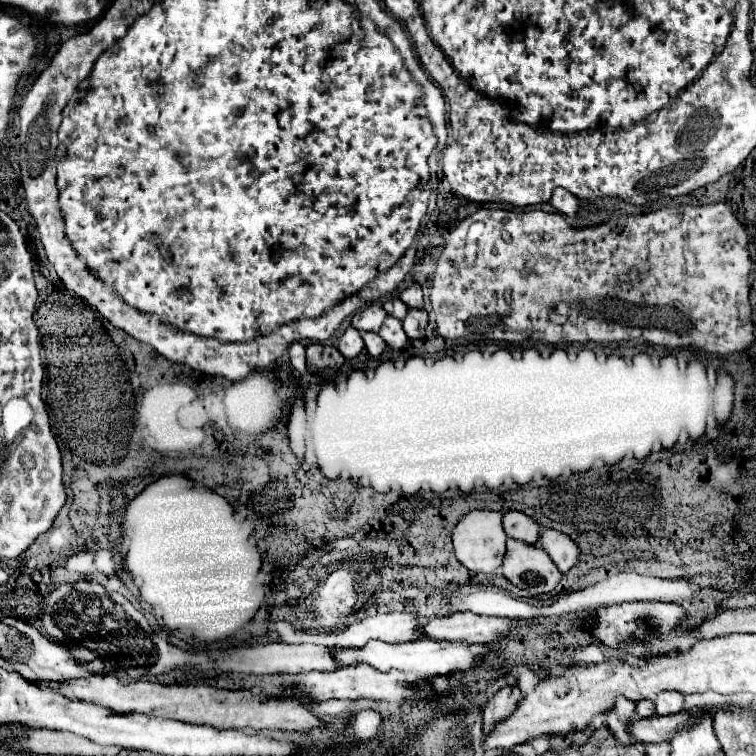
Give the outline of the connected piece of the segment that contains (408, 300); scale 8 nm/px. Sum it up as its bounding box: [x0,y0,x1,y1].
[399,284,423,308]

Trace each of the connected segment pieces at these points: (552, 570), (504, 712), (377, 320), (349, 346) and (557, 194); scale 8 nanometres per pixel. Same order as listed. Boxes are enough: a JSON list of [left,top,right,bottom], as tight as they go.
[[501,540,561,596],[483,682,521,734],[351,302,387,332],[339,326,365,358],[549,188,579,216]]

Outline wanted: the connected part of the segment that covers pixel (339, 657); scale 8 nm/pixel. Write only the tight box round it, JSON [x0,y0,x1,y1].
[333,640,481,676]

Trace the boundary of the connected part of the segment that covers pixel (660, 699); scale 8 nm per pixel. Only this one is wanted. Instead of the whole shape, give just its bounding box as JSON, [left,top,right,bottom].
[655,692,685,716]

